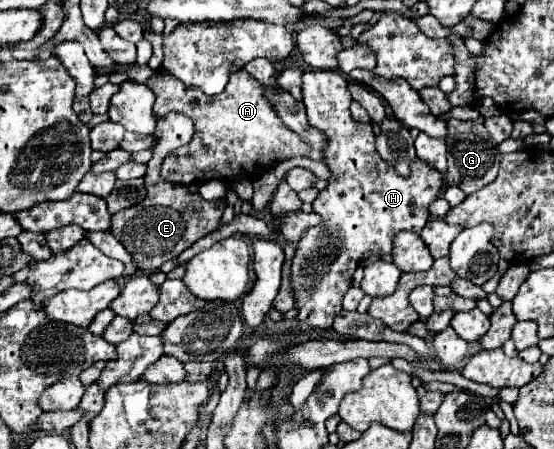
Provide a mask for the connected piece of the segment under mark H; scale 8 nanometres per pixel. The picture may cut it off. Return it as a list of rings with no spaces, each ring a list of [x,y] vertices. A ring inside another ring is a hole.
[[[309,69],[303,73],[307,119],[329,137],[323,155],[333,177],[329,179],[327,189],[313,201],[313,211],[321,215],[323,223],[311,227],[301,237],[291,265],[291,285],[297,301],[295,307],[299,309],[297,319],[319,329],[329,329],[333,325],[333,317],[341,311],[341,299],[351,287],[353,273],[357,265],[369,257],[367,253],[391,253],[393,239],[403,229],[421,233],[429,219],[429,205],[437,199],[441,189],[441,173],[425,161],[415,159],[411,177],[401,177],[379,157],[371,123],[353,121],[349,113],[353,97],[349,95],[347,85],[347,79],[337,71]]]

